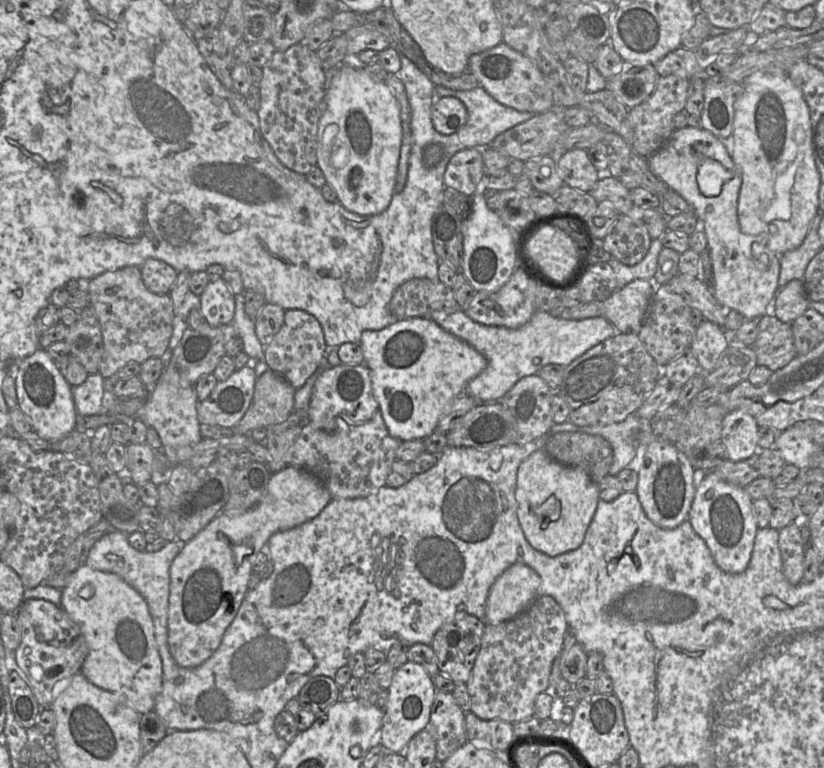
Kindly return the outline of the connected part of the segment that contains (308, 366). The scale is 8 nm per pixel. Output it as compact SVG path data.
M288 309L280 330L264 347L269 370L281 375L295 389L302 387L321 366L327 355L327 344L321 324L312 314L301 309Z

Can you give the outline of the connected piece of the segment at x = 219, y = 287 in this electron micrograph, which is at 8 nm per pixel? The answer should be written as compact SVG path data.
M222 278L210 281L199 298L201 313L210 326L218 327L232 322L235 295Z

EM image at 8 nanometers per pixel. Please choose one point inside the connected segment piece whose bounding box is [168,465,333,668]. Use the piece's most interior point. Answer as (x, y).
(209, 578)

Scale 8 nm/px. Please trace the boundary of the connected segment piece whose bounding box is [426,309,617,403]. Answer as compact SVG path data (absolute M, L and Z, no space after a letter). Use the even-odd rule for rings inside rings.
M463 309L451 314L433 311L426 318L463 340L486 358L486 368L470 380L465 388L467 394L483 403L500 399L518 380L537 374L545 365L559 364L564 367L569 365L587 350L617 332L604 317L572 320L555 317L542 310L536 310L526 324L516 329L475 322Z

